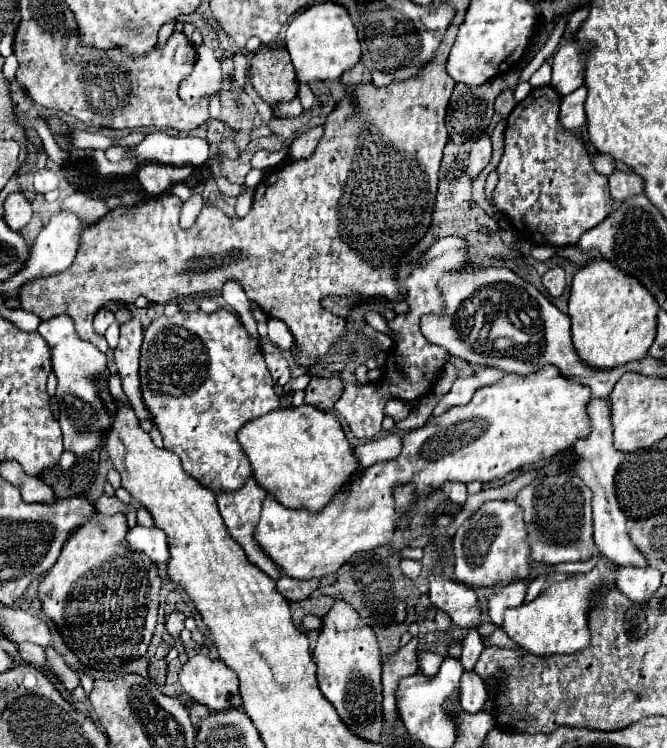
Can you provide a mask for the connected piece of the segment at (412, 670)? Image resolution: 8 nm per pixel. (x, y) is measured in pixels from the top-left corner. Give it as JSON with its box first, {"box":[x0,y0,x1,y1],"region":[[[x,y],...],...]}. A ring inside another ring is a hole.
{"box":[382,638,418,726],"region":[[[412,638],[406,646],[396,652],[396,656],[388,656],[382,666],[382,694],[383,715],[389,724],[394,726],[396,722],[396,690],[400,678],[412,676],[418,672],[418,660],[416,660],[416,646],[418,638]]]}

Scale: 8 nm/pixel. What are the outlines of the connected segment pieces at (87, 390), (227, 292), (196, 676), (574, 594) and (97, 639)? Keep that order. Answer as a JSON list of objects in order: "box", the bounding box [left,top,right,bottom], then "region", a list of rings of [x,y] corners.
[{"box":[38,316,112,456],"region":[[[54,316],[52,320],[42,322],[38,326],[38,332],[52,350],[52,370],[58,378],[56,398],[60,402],[58,422],[64,436],[64,450],[72,452],[74,456],[90,456],[94,450],[102,446],[112,426],[112,416],[108,414],[100,390],[96,386],[98,378],[108,370],[106,354],[102,354],[90,342],[80,340],[68,316]]]},{"box":[222,280,260,340],"region":[[[228,280],[222,288],[222,298],[224,302],[240,316],[242,324],[246,326],[246,330],[250,332],[250,336],[254,336],[256,340],[260,340],[258,332],[256,332],[256,320],[252,316],[252,302],[246,298],[244,290],[240,288],[240,284],[236,284],[236,280]]]},{"box":[178,656,242,712],"region":[[[194,656],[182,666],[178,682],[192,700],[212,712],[242,708],[238,678],[222,660]]]},{"box":[504,558,616,656],"region":[[[606,558],[586,574],[568,576],[564,582],[554,582],[544,594],[534,598],[528,604],[518,608],[508,608],[504,612],[504,632],[526,652],[534,656],[552,654],[572,654],[588,648],[590,630],[588,630],[588,612],[594,606],[594,598],[608,596],[616,588],[616,564]]]},{"box":[38,514,160,670],"region":[[[124,514],[92,516],[62,546],[58,562],[40,582],[38,596],[78,660],[88,668],[118,670],[128,660],[148,650],[156,616],[160,576],[156,564],[142,552],[132,552],[126,542]]]}]

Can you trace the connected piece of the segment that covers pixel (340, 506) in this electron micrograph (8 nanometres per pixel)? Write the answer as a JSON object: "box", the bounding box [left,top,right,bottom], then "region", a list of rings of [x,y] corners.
{"box":[254,366,590,580],"region":[[[552,366],[542,368],[532,376],[506,374],[500,382],[476,390],[474,398],[468,404],[454,406],[442,416],[430,416],[422,428],[410,430],[404,436],[402,452],[396,458],[376,462],[370,468],[356,472],[352,480],[340,492],[336,492],[336,496],[332,496],[332,502],[328,502],[326,508],[318,512],[310,512],[304,508],[292,510],[278,504],[268,494],[262,506],[262,516],[254,532],[254,538],[262,546],[262,550],[268,556],[272,556],[272,560],[280,566],[280,570],[286,576],[302,578],[302,580],[330,576],[340,566],[344,566],[350,560],[350,556],[354,556],[356,552],[368,552],[372,548],[390,544],[396,526],[406,516],[406,512],[398,510],[394,502],[394,490],[398,486],[412,484],[414,500],[418,500],[438,492],[446,482],[452,480],[464,484],[472,480],[492,482],[494,478],[504,478],[506,474],[520,470],[524,466],[544,462],[554,454],[570,448],[576,442],[576,438],[588,434],[588,414],[586,414],[588,400],[590,400],[588,388],[572,380],[564,380],[564,376],[560,376],[560,372],[556,372],[556,368]]]}

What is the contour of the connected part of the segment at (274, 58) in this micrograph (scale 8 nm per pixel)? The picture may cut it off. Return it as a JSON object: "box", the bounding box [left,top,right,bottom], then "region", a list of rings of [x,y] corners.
{"box":[250,46,298,104],"region":[[[260,46],[252,58],[250,82],[266,104],[292,100],[298,90],[298,80],[286,48]]]}

